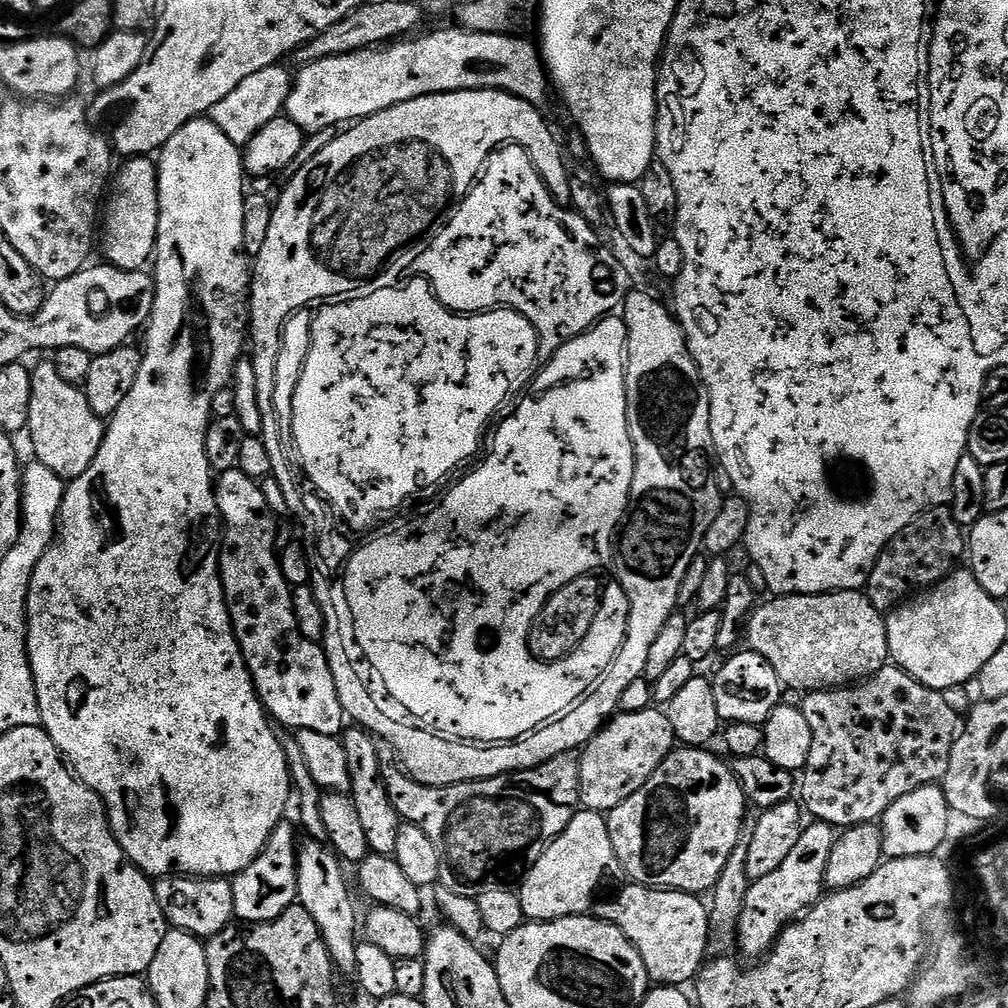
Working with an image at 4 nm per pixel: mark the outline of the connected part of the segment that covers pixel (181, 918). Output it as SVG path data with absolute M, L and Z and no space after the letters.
M162 876L155 881L155 885L158 906L162 906L162 914L169 929L188 932L192 936L201 938L211 938L233 923L236 911L234 910L231 879L219 876Z

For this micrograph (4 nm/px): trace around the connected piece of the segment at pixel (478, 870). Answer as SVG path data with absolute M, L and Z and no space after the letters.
M567 752L558 758L550 758L550 762L539 764L536 768L527 768L521 772L508 772L505 776L495 776L485 780L467 780L461 784L451 784L450 786L426 786L425 784L419 784L411 776L397 770L392 777L387 777L386 787L388 796L392 800L392 805L396 808L396 813L400 815L401 821L418 826L418 830L422 830L426 834L426 838L430 838L430 842L434 842L434 847L438 849L438 862L440 863L439 883L446 890L453 891L454 894L470 897L478 897L486 894L486 890L498 890L511 885L513 883L511 880L515 880L515 882L523 880L528 869L532 868L541 858L544 848L566 830L566 826L570 824L571 819L574 818L581 807L580 761L576 752Z

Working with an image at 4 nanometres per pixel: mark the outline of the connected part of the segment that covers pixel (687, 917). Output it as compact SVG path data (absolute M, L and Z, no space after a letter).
M628 884L612 902L597 903L594 908L596 919L606 921L622 930L630 937L634 950L646 966L648 979L656 986L688 986L699 976L706 963L709 916L707 905L695 893L674 891L672 889L650 888L639 884Z

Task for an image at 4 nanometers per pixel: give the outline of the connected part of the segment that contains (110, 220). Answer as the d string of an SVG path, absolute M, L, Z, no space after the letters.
M134 156L123 163L111 181L106 207L102 212L103 259L113 268L120 268L124 272L139 272L147 260L149 263L153 259L156 250L160 213L157 161L148 156Z

